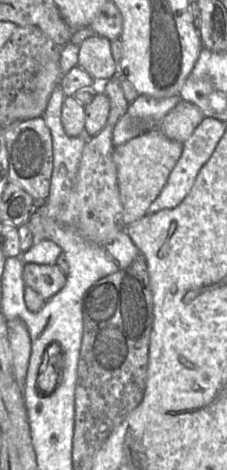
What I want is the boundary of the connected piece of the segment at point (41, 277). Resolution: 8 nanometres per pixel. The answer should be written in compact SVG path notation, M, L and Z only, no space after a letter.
M25 263L22 277L25 286L35 290L45 301L51 299L66 283L66 276L56 264Z

